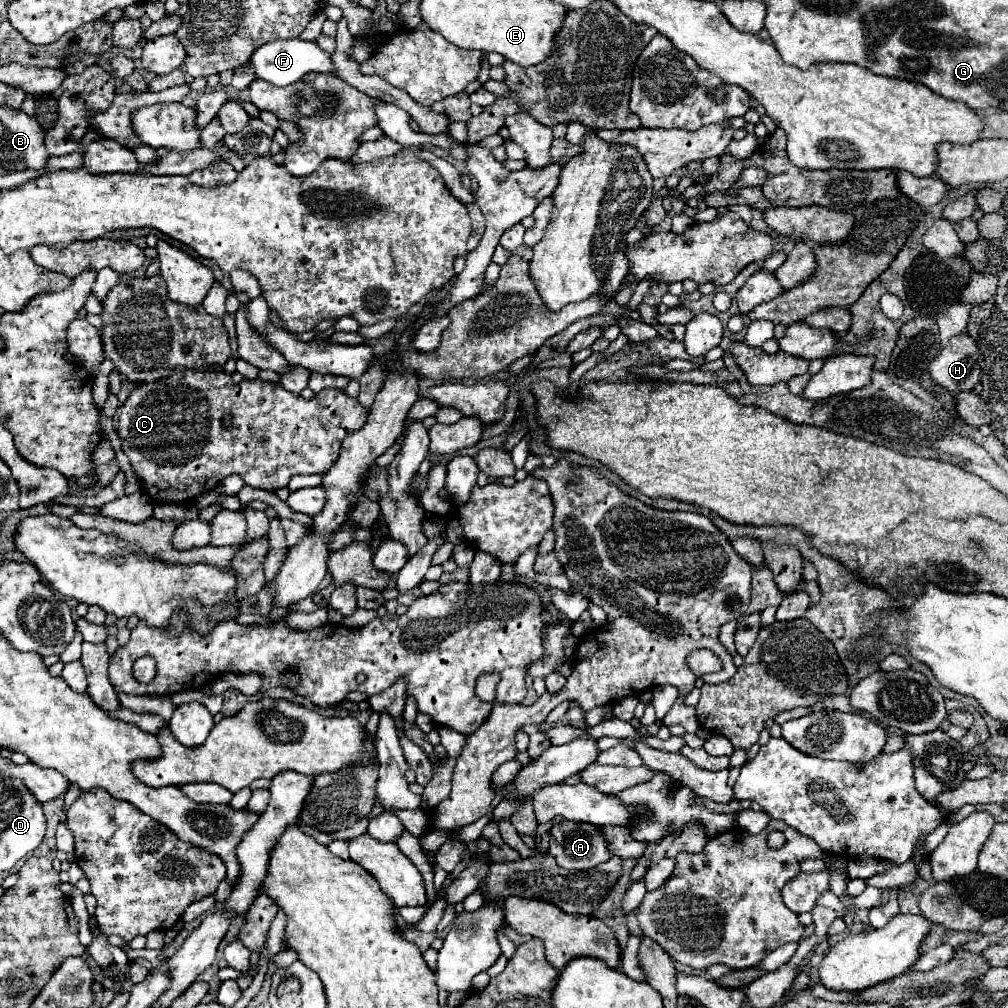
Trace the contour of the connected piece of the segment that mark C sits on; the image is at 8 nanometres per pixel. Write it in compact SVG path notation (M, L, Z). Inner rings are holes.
M193 370L173 372L165 380L153 384L139 384L119 412L117 434L125 446L125 454L131 460L137 476L145 478L145 486L151 490L157 504L187 504L199 494L211 492L217 484L237 474L245 484L263 488L269 492L287 486L291 476L297 474L325 474L337 462L341 440L365 426L367 412L357 398L345 396L343 390L327 388L313 400L293 396L285 392L281 384L269 384L259 378L233 384L231 376L221 370ZM225 412L233 414L233 426L225 428L221 418Z

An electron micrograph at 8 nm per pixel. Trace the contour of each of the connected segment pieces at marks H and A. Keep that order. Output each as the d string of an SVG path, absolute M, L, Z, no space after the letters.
M961 334L949 340L927 370L937 386L957 396L959 392L969 392L979 384L981 362L983 358L977 352L977 344L973 344L967 334Z
M561 822L549 832L549 854L561 868L589 870L611 858L601 830L593 824Z

